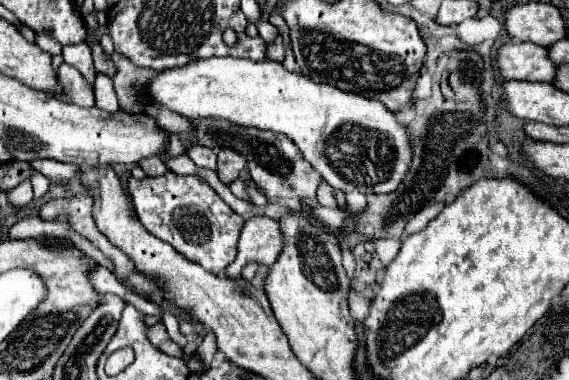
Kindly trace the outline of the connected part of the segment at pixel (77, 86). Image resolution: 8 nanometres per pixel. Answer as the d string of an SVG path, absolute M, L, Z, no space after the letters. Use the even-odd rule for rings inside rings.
M62 63L58 71L60 71L60 83L64 87L64 95L56 97L56 99L64 101L64 103L74 103L80 107L92 107L94 105L94 93L90 89L90 85L82 79L82 75L66 63Z

